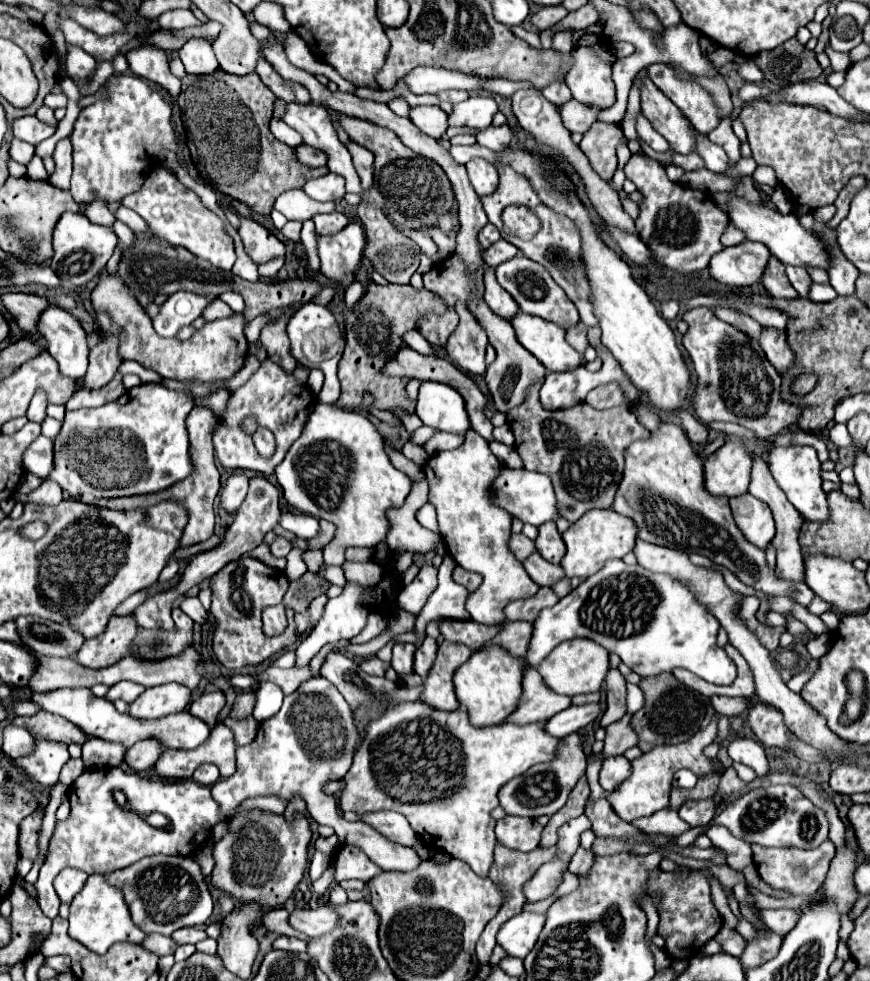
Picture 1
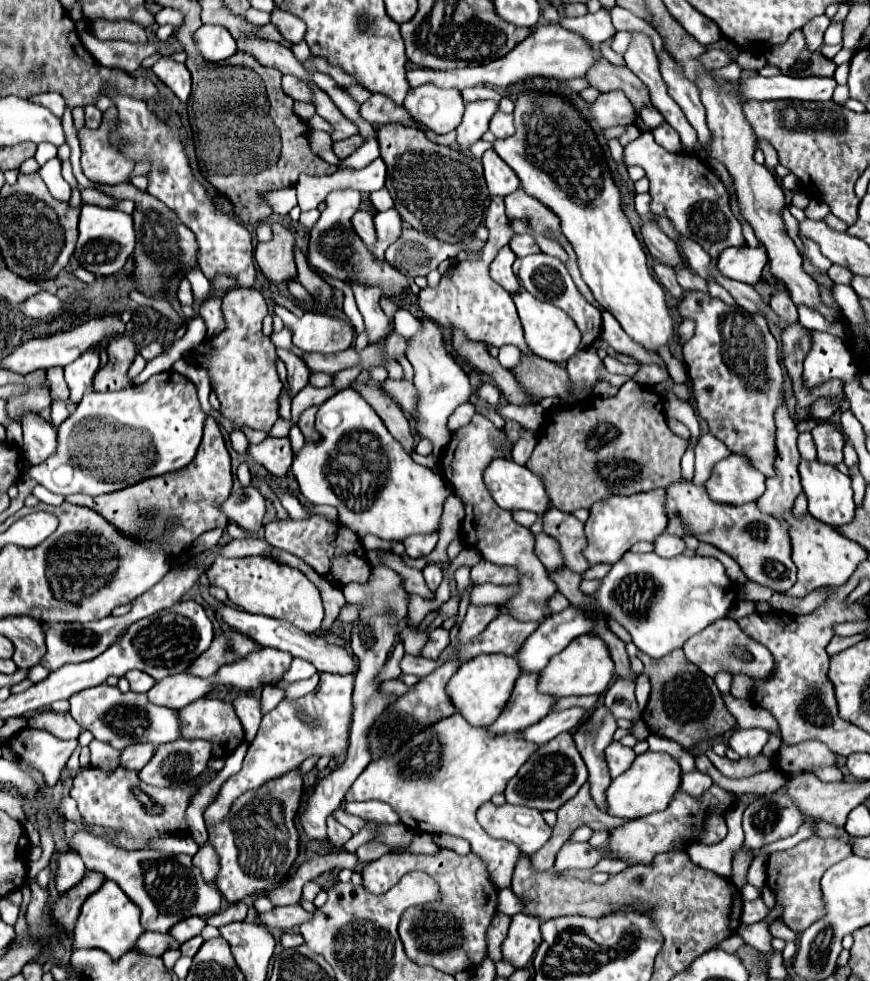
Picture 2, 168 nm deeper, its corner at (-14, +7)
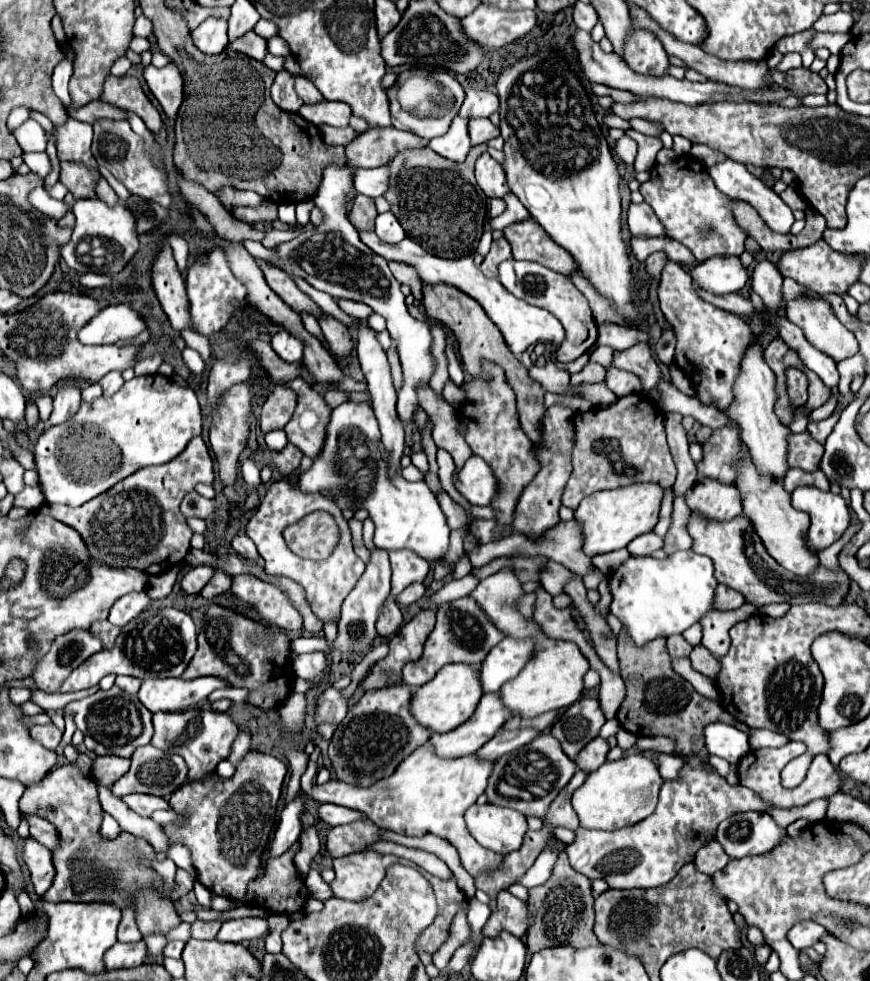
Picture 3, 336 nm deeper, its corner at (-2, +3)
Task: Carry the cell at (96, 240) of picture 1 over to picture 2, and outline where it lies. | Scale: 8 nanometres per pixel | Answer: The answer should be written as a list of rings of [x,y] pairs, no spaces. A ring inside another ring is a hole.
[[[82,205],[78,229],[80,229],[80,237],[78,237],[74,257],[78,259],[78,263],[84,269],[88,269],[96,275],[114,275],[114,273],[118,273],[124,267],[126,259],[134,251],[136,233],[134,233],[132,217],[128,213],[112,211],[112,209],[104,209],[104,207],[96,207],[96,205]]]

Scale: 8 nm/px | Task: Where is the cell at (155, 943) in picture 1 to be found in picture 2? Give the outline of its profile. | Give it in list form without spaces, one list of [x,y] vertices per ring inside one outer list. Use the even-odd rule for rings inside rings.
[[[142,933],[142,937],[134,943],[134,949],[146,953],[146,955],[154,955],[154,957],[160,957],[164,951],[168,949],[178,949],[180,943],[170,937],[168,933]]]

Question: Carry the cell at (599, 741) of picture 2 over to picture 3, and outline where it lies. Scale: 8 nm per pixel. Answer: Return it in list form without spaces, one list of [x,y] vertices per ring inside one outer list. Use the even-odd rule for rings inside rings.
[[[580,699],[560,715],[550,733],[560,741],[564,753],[576,761],[578,753],[600,735],[604,723],[600,703],[596,699]]]

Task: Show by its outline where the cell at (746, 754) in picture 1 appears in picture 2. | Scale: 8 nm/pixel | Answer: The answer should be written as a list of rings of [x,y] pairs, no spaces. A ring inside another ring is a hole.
[[[736,729],[728,739],[728,747],[734,749],[740,757],[754,757],[762,753],[766,741],[768,731],[764,729]]]

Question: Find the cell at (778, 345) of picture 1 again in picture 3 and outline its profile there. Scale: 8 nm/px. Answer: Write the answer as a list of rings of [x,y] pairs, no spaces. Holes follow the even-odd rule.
[[[762,259],[752,271],[752,289],[762,297],[768,311],[776,311],[782,305],[782,275],[776,265],[768,259]]]

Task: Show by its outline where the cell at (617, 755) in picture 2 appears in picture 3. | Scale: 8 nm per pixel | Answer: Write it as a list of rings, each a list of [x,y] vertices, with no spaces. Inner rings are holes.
[[[596,737],[590,745],[586,745],[586,749],[578,755],[578,769],[582,769],[584,773],[592,773],[596,771],[600,765],[606,763],[606,755],[608,755],[610,747],[606,743],[606,739]]]

